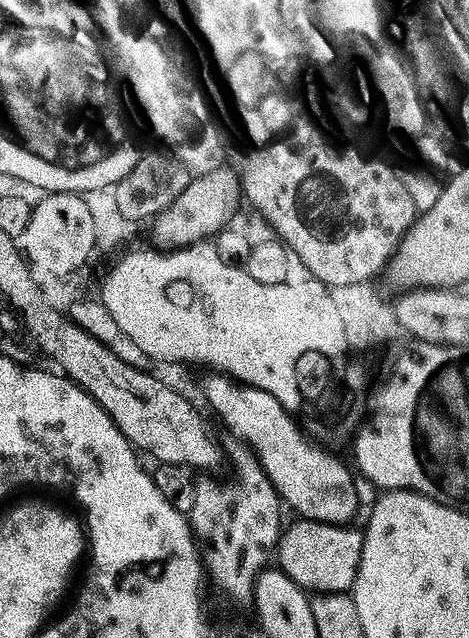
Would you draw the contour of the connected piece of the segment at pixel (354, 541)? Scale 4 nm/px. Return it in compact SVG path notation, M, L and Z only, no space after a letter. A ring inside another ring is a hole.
M317 520L295 521L283 529L278 541L278 556L280 571L295 582L299 588L308 594L321 592L347 593L356 581L356 571L360 565L360 555L364 545L363 531L356 526L341 526L338 524L323 524Z

